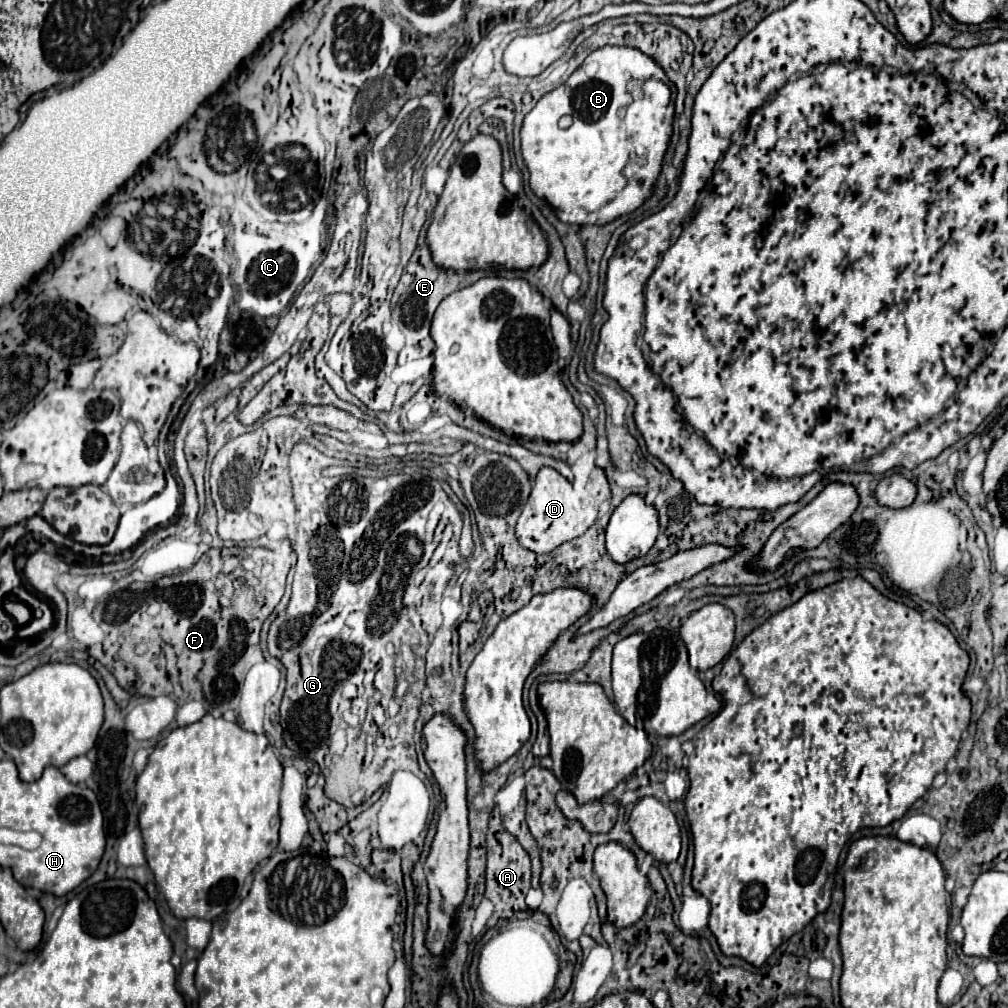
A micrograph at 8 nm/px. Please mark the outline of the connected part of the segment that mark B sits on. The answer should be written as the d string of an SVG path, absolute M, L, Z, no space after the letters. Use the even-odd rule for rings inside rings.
M604 46L604 48L598 48L594 52L588 54L588 58L584 60L584 64L562 84L558 86L556 90L548 92L546 96L542 96L538 100L538 104L532 108L532 112L526 114L524 118L524 124L522 124L522 130L520 130L520 138L522 138L522 158L524 158L524 164L530 172L530 188L532 192L538 196L538 198L544 198L554 210L556 210L556 216L560 222L564 224L608 224L612 220L616 220L618 216L624 216L624 214L630 214L634 212L638 206L642 206L650 196L652 196L652 190L654 190L654 184L660 176L660 168L662 168L662 162L664 162L664 156L666 156L666 150L670 146L670 138L672 138L672 122L674 122L674 84L670 84L666 72L662 72L662 68L658 68L658 64L654 60L650 60L650 56L638 52L636 48L628 48L628 46ZM564 114L570 114L574 118L574 124L566 130L560 130L558 128L558 120L564 116Z

